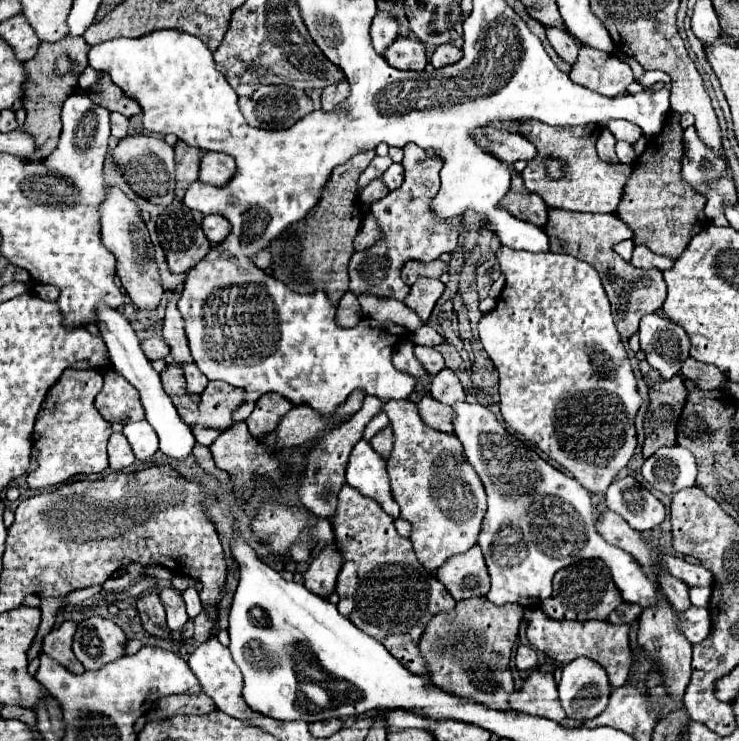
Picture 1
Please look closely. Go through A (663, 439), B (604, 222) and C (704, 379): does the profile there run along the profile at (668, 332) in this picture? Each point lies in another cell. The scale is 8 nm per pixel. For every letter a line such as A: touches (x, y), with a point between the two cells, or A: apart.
A: touches (657, 371)
B: touches (642, 318)
C: touches (682, 365)

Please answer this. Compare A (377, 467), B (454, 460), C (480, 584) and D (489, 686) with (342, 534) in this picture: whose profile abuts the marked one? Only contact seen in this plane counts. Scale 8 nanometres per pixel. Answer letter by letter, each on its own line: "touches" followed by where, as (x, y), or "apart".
A: touches (371, 498)
B: touches (416, 557)
C: touches (444, 586)
D: touches (423, 633)

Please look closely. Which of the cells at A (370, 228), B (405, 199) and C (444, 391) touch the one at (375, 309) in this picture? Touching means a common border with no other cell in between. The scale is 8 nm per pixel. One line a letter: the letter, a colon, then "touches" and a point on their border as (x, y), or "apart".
A: apart
B: touches (380, 297)
C: apart

